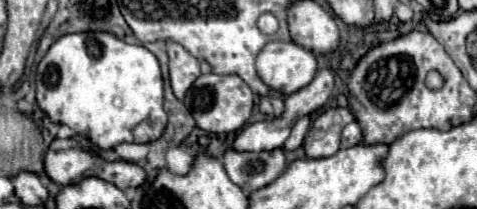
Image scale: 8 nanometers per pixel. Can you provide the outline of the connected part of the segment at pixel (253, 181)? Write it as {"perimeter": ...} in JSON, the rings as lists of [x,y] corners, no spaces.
{"perimeter":[[[229,149],[223,157],[229,179],[245,191],[257,191],[273,183],[287,167],[283,149],[271,149],[261,153],[237,153]]]}

